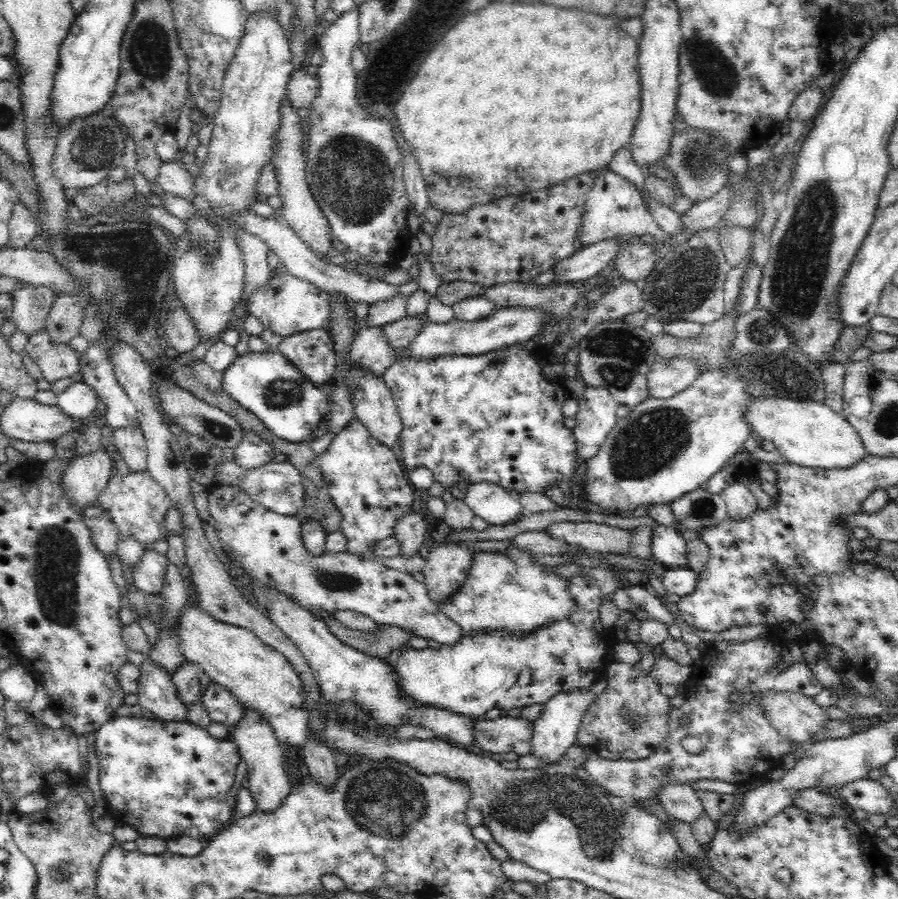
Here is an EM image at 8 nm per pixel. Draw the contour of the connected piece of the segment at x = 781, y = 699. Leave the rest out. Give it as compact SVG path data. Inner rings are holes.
M776 692L760 696L760 703L772 726L791 741L807 744L826 738L830 718L816 700L796 692Z

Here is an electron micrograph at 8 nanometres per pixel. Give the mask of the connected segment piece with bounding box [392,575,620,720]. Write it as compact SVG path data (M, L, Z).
M582 575L570 578L570 591L579 602L579 612L569 620L544 626L538 632L528 634L524 638L515 638L505 632L478 632L476 636L464 634L460 644L456 644L454 648L409 647L398 656L396 664L392 666L393 674L397 678L395 682L399 698L411 708L437 708L478 720L492 708L502 711L520 709L531 704L546 703L558 692L572 692L594 685L600 679L604 668L608 666L607 656L612 655L612 648L620 641L613 634L613 630L605 630L600 625L599 608L605 591L596 582Z

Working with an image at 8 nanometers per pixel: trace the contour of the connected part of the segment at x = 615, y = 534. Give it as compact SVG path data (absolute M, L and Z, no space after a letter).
M554 521L543 532L555 540L601 554L626 554L630 546L630 530L606 523Z

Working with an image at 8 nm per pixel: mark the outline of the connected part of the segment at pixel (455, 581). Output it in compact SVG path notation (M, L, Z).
M456 543L439 545L430 550L423 568L423 583L425 584L430 600L432 600L432 603L436 607L438 607L438 604L448 602L456 592L460 592L461 585L467 579L469 568L472 560L474 560L474 554L478 554L478 552L470 551L466 545L458 545Z

